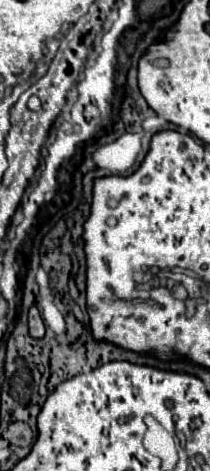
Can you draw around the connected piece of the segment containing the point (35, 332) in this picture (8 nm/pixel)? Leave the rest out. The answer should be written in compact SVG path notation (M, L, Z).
M35 306L29 308L29 334L31 338L43 338L45 336L45 322Z

